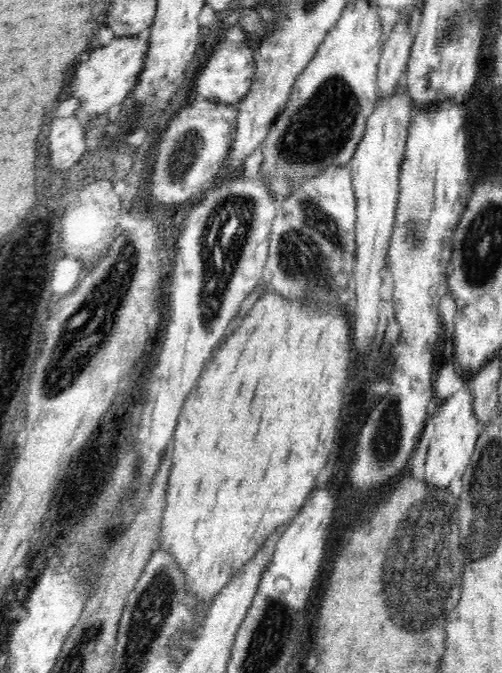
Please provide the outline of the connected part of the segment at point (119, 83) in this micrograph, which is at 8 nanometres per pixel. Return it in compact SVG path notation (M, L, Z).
M137 36L114 38L106 46L96 48L90 54L90 60L80 62L70 82L70 97L78 98L80 112L92 119L106 115L113 106L122 105L138 82L147 50L148 39L138 39Z

